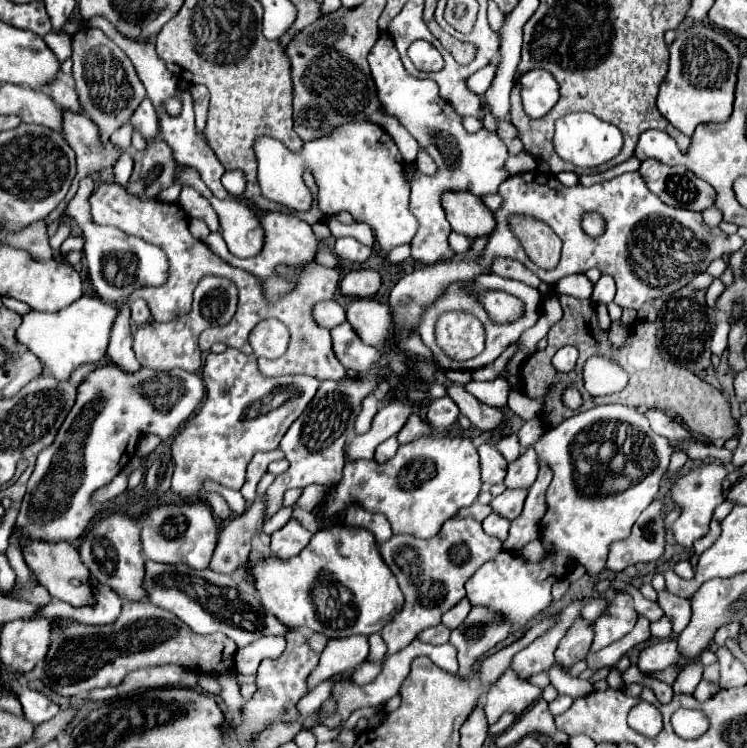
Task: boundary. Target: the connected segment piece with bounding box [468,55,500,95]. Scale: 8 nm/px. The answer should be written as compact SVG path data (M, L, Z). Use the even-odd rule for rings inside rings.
M498 55L490 65L486 65L486 67L480 69L480 71L476 71L476 73L468 79L468 85L470 85L470 89L472 89L474 93L484 95L484 91L488 91L490 83L494 81L494 75L496 75L496 69L498 69L498 63L500 63L500 55Z

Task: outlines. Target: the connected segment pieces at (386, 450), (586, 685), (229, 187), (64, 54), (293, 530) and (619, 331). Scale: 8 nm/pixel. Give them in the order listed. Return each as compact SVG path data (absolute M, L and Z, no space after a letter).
M396 437L386 439L382 445L378 445L376 455L374 455L374 461L376 461L376 463L384 463L384 461L388 461L390 457L394 457L394 453L396 453L398 445L400 445L400 443L398 443L398 439L396 439Z
M548 667L546 669L548 677L550 677L550 683L556 687L558 693L562 695L568 695L568 697L582 697L582 695L588 695L592 691L592 685L590 681L582 681L582 679L576 679L576 677L570 677L566 675L562 669L558 667Z
M228 171L222 175L222 185L230 195L238 197L244 191L244 175L238 171Z
M48 33L44 39L46 39L46 45L58 57L60 63L64 63L66 59L70 59L70 43L72 43L72 37L70 35L54 35L54 33Z
M290 519L282 529L272 533L270 553L278 557L294 557L310 543L310 537L312 533L298 519Z
M612 321L612 325L610 325L610 337L612 337L612 343L616 347L620 347L626 341L626 325L622 325L620 321Z

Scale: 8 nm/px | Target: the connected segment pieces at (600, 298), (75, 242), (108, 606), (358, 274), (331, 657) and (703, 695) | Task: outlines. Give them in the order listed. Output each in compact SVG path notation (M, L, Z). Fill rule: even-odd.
M602 275L598 279L598 283L594 285L594 291L592 291L590 299L594 301L594 305L598 305L598 303L608 305L614 299L614 295L616 295L616 283L614 283L614 279L610 275Z
M68 237L68 239L62 243L62 247L60 247L60 257L66 259L66 255L68 255L70 251L82 251L82 245L84 245L82 237Z
M90 577L90 583L94 585L94 603L92 605L84 605L84 607L72 607L70 603L64 601L50 601L50 607L38 611L33 617L45 617L46 619L56 619L56 617L64 617L64 619L72 619L78 623L86 623L86 625L106 625L106 623L114 623L120 607L122 607L122 599L118 593L114 593L114 589L110 589L108 585L102 585L100 581L96 581L94 577Z
M350 269L340 281L340 291L350 297L370 297L380 289L380 273L374 269Z
M352 635L344 639L328 639L318 669L310 675L308 687L316 687L322 679L328 679L340 671L358 667L368 655L368 639L364 635Z
M702 680L692 695L698 701L705 701L706 699L710 698L712 695L717 693L720 690L720 686L718 684L710 683L705 680Z

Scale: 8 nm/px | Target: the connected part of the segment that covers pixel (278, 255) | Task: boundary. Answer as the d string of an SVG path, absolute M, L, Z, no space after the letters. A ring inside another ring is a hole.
M262 211L260 215L260 223L264 229L264 249L260 255L256 255L254 259L239 259L230 253L227 245L219 232L211 232L205 243L210 247L212 252L216 253L222 260L226 261L234 267L242 267L244 271L250 271L252 275L256 275L258 279L264 281L264 291L266 291L266 299L268 301L276 301L278 297L282 297L284 293L288 293L292 289L292 283L288 283L282 277L276 277L274 267L284 263L290 267L298 267L306 261L314 261L316 249L320 247L320 243L316 241L312 227L308 223L304 223L302 219L290 215L290 213L282 213L282 211Z

